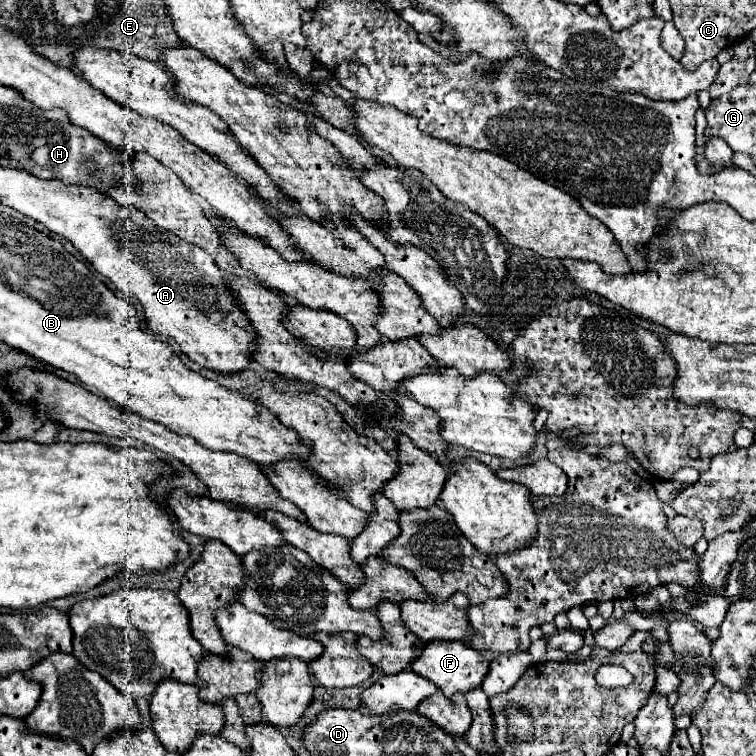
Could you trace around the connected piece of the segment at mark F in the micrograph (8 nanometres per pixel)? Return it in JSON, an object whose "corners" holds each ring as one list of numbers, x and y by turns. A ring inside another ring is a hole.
{"corners":[[437,640,429,646,425,646,425,650,421,652,421,656,411,664,411,670,417,672,419,676,431,680,433,684,437,684,437,688,451,698,455,692,469,692,475,690,483,684,487,672,489,672,489,660,483,658,477,650,473,650,469,644,465,642,449,642,449,640]]}

